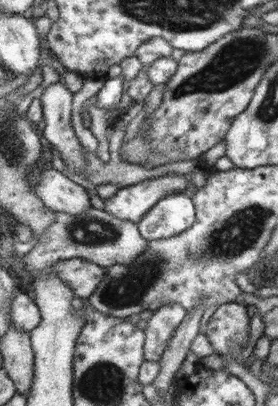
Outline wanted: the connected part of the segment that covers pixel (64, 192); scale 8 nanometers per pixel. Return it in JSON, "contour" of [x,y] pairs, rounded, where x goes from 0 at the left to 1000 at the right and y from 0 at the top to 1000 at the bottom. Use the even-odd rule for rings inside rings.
{"contour":[[[173,411],[122,451],[122,468],[158,490],[187,522],[245,525],[277,532],[324,522],[335,505],[309,466],[237,441],[216,421]]]}

